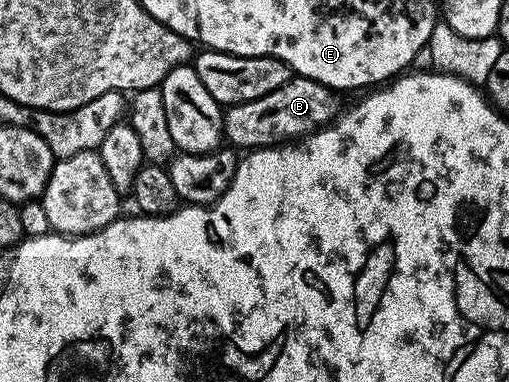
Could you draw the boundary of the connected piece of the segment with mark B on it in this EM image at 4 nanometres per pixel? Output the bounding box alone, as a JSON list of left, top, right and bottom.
[223,75,341,151]

